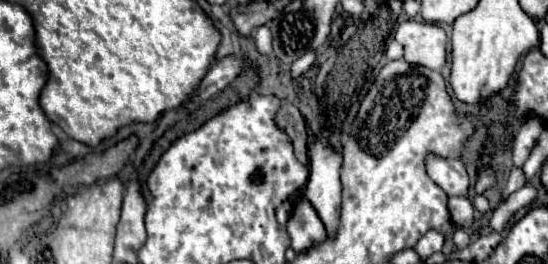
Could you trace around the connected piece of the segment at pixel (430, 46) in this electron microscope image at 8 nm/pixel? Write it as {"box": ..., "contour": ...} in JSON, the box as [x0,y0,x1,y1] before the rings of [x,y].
{"box":[394,19,446,69],"contour":[[[408,19],[398,25],[394,39],[404,47],[404,59],[428,69],[442,69],[446,63],[446,33],[438,25]]]}

